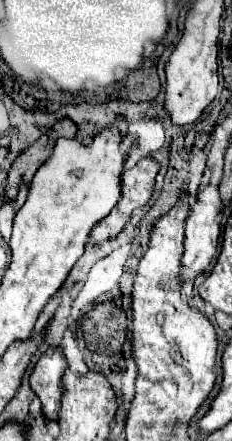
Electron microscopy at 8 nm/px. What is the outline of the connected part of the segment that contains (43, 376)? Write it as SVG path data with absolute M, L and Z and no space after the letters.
M49 347L37 361L31 373L31 387L43 403L43 415L47 419L57 419L63 395L63 373L67 369L67 359L61 347Z

